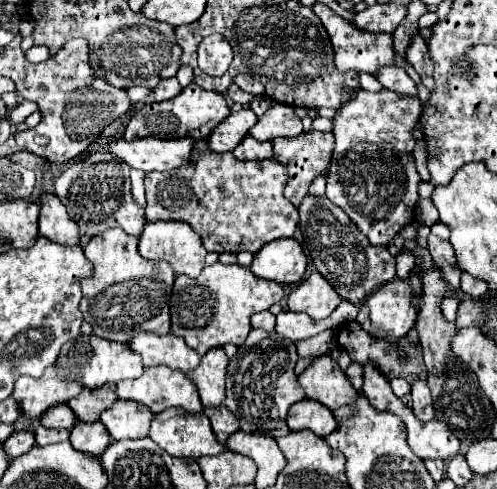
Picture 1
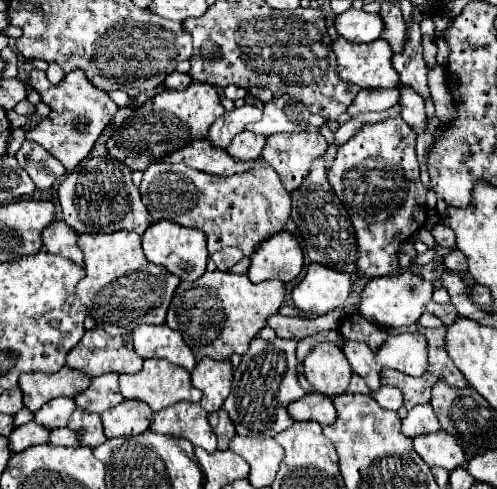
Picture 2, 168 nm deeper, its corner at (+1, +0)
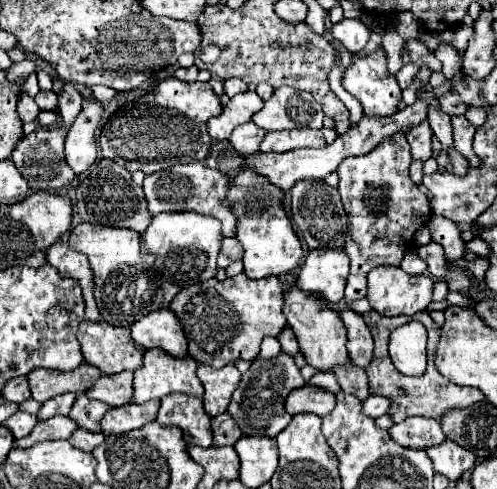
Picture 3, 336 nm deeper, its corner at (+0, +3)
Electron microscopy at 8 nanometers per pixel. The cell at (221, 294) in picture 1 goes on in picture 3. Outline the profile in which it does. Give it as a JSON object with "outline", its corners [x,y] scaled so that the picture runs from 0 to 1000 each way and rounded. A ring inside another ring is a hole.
{"outline":[[[493,560],[437,577],[433,569],[404,585],[368,589],[344,618],[344,634],[364,654],[380,699],[380,728],[396,744],[449,753],[477,736],[513,736],[533,687],[557,691],[577,667],[569,626],[569,581],[557,564],[505,573]]]}

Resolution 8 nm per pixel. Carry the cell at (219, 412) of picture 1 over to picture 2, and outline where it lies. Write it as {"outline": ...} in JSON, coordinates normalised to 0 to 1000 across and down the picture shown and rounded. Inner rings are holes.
{"outline":[[[451,836],[427,840],[427,845],[419,845],[419,865],[427,869],[427,877],[431,877],[435,894],[439,894],[439,918],[443,922],[459,918],[463,898],[475,890],[471,885],[471,865],[459,857],[459,845]]]}

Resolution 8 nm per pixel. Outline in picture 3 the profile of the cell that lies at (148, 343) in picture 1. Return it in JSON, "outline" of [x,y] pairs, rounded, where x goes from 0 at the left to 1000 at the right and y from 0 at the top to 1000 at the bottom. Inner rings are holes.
{"outline":[[[340,626],[304,638],[264,667],[264,687],[284,712],[324,712],[348,732],[376,728],[376,695]]]}

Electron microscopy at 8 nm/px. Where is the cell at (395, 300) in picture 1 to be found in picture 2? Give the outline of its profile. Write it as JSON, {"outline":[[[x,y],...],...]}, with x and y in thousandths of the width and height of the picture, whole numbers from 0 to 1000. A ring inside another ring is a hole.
{"outline":[[[805,554],[797,562],[777,566],[753,566],[736,579],[724,603],[720,636],[732,644],[732,652],[765,669],[821,669],[845,652],[857,616],[869,611],[869,595],[873,595],[869,579],[853,575],[845,562],[833,562],[825,554]]]}

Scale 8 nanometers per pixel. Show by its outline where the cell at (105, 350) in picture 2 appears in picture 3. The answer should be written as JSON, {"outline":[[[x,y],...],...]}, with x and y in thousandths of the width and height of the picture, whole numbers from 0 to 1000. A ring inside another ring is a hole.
{"outline":[[[167,654],[159,663],[155,695],[171,740],[195,748],[207,765],[276,757],[288,744],[288,712],[268,703],[260,671]]]}

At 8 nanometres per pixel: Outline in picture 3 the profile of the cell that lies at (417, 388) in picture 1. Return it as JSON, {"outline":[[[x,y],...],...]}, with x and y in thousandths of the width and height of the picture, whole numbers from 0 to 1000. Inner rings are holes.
{"outline":[[[827,851],[803,867],[791,867],[783,892],[795,904],[811,908],[815,916],[839,916],[839,920],[859,920],[895,900],[887,867],[879,859],[847,851]]]}

